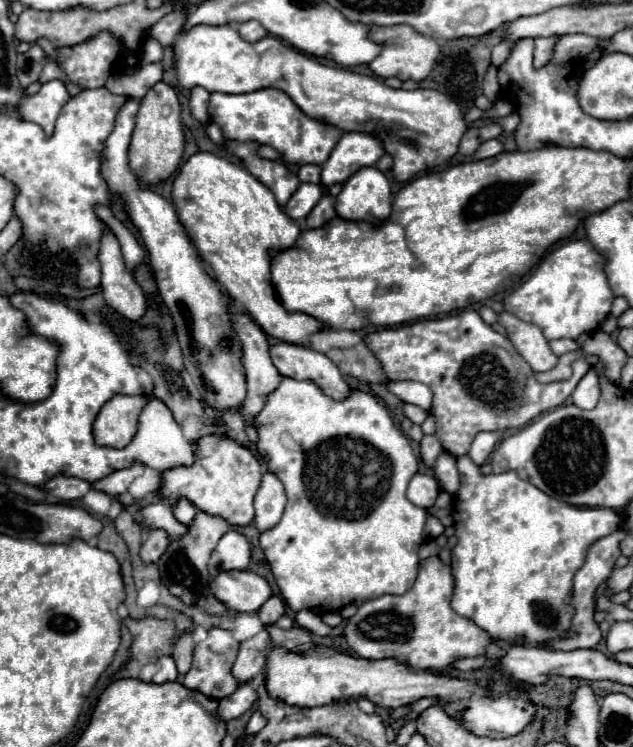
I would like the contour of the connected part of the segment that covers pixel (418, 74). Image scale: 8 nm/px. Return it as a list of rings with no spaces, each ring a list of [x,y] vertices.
[[[398,24],[398,26],[386,26],[386,28],[376,28],[370,30],[368,38],[376,44],[382,44],[382,52],[368,64],[370,70],[380,76],[380,78],[390,78],[396,76],[400,80],[416,80],[422,82],[430,76],[432,68],[438,62],[440,56],[440,44],[434,38],[428,38],[424,34],[418,34],[412,30],[408,24]]]

